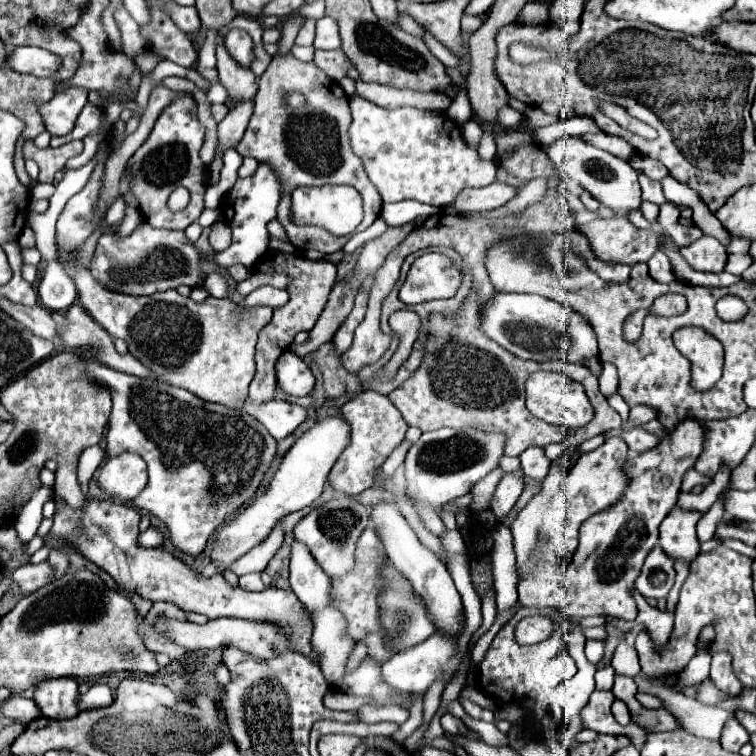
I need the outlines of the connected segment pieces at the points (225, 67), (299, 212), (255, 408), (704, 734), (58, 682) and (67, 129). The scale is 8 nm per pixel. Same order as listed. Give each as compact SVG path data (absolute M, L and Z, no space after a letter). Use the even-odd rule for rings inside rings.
M219 43L217 47L217 71L219 71L219 83L227 89L229 97L233 101L251 101L255 99L259 85L257 77L251 69L243 69L239 63L235 63L225 45Z
M297 187L291 193L293 220L299 225L317 225L333 235L349 235L363 219L361 195L353 187Z
M249 397L243 403L243 409L261 421L275 439L283 439L295 431L297 425L305 421L307 411L299 405L287 401L267 401L267 403L253 403Z
M635 675L633 679L639 691L655 695L663 701L663 707L677 717L681 729L701 739L719 741L724 723L734 716L733 713L719 709L717 705L705 705L677 691L669 691L659 679L655 681L653 677L643 675Z
M71 677L45 679L35 687L35 701L48 719L71 719L78 714L77 681Z
M65 89L63 93L55 95L51 103L39 105L39 111L45 119L45 129L51 135L67 135L71 133L77 115L87 103L87 91L85 89Z

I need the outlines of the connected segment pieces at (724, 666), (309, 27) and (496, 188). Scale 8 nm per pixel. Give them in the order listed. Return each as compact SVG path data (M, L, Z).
M715 653L713 661L711 661L711 681L715 683L715 687L719 687L725 693L731 695L739 695L739 691L743 689L743 683L733 675L733 667L731 667L731 655L727 653Z
M307 19L295 39L295 45L313 45L313 39L315 39L315 19Z
M495 181L487 187L479 187L479 189L471 187L471 191L463 191L463 195L459 195L459 199L455 199L455 203L451 203L451 205L457 213L491 211L491 209L505 205L515 195L517 195L515 187Z

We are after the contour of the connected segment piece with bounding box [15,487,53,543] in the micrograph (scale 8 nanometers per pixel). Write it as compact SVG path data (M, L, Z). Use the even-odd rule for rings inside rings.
M41 487L33 493L33 497L29 499L29 503L21 509L23 513L19 513L17 521L15 521L15 529L17 533L21 535L21 541L29 543L35 535L37 535L37 529L43 521L43 503L47 499L53 497L53 489L47 489L47 487Z

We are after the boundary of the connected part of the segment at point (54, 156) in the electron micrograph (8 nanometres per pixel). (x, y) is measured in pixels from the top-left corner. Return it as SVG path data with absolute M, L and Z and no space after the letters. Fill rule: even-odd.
M33 141L23 145L23 155L27 159L35 159L41 169L39 183L53 183L55 173L65 167L67 159L73 155L79 155L81 151L83 151L83 141L71 141L71 143L65 143L63 147L57 147L57 149L51 149L51 147L39 149L39 147L35 147Z

